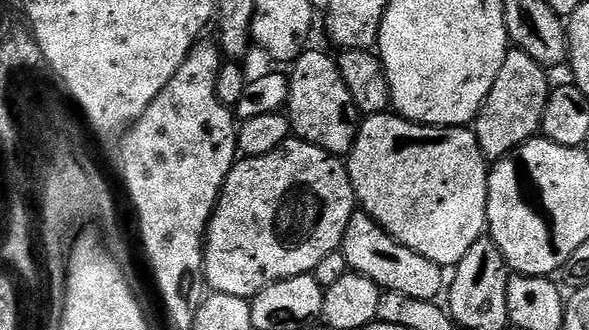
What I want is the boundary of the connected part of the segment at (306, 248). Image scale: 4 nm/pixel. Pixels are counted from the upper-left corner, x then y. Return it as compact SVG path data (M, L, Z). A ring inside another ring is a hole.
M289 139L266 155L237 160L224 180L220 200L208 221L204 239L207 288L213 293L251 299L279 281L303 273L315 274L318 263L343 246L346 227L357 209L356 192L350 183L347 164L317 145Z

